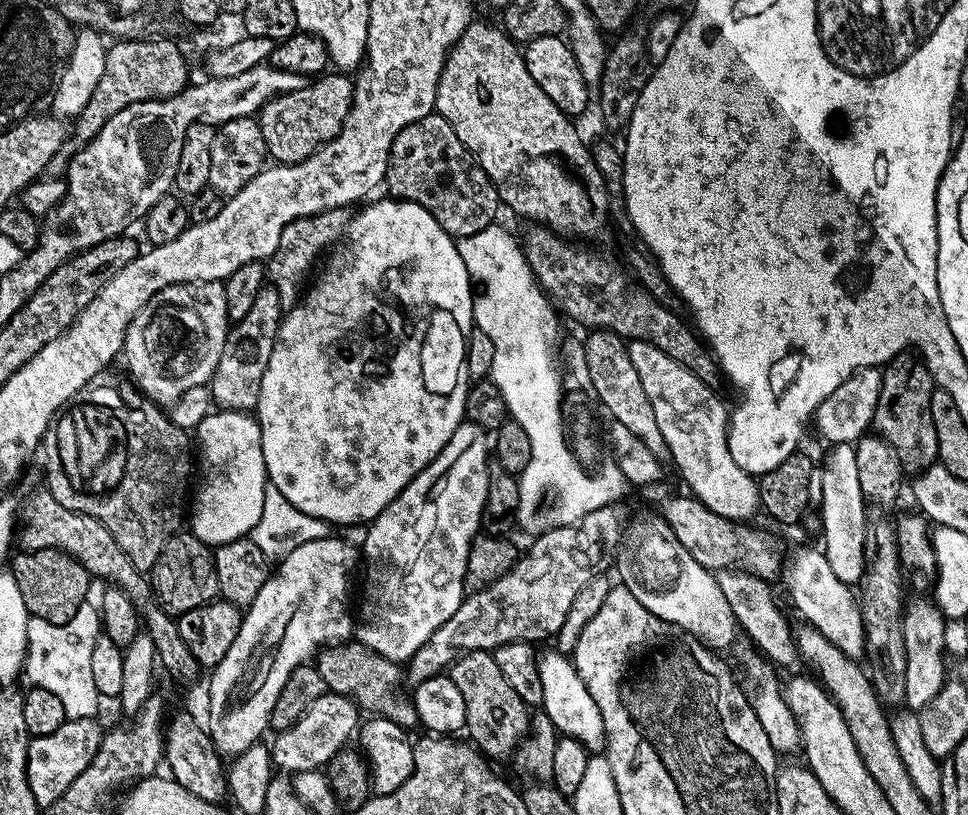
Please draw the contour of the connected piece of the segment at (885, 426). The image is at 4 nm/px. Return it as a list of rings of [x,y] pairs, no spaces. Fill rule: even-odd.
[[[915,351],[900,352],[882,368],[882,394],[874,410],[872,428],[896,451],[905,469],[923,469],[938,460],[938,434],[934,434],[934,418],[930,418],[932,375]]]

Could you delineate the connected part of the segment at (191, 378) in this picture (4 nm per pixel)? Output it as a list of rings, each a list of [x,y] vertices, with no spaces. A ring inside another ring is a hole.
[[[196,280],[192,284],[172,284],[168,288],[163,288],[158,294],[154,294],[154,298],[150,298],[150,302],[146,302],[146,306],[142,306],[142,310],[138,310],[138,314],[130,322],[128,333],[124,339],[122,360],[128,363],[128,368],[132,371],[133,378],[140,383],[141,390],[145,392],[141,393],[143,393],[149,401],[155,402],[160,406],[171,406],[186,390],[194,390],[194,386],[202,386],[211,381],[214,370],[218,366],[218,358],[222,358],[222,346],[228,337],[229,327],[230,321],[226,314],[226,294],[224,293],[224,285],[221,281]]]

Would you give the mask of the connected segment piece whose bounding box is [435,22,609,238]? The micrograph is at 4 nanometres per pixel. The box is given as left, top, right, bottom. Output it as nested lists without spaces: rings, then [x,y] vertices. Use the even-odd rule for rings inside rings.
[[[473,22],[468,25],[468,29],[460,35],[456,45],[448,53],[444,69],[438,78],[435,111],[442,118],[446,118],[446,122],[450,122],[450,126],[454,126],[454,134],[458,134],[462,146],[466,146],[469,154],[482,166],[482,170],[488,175],[492,185],[496,187],[496,193],[500,195],[500,203],[505,209],[509,208],[510,211],[517,212],[520,216],[525,216],[525,221],[546,224],[553,232],[558,232],[565,238],[576,238],[572,236],[596,236],[603,230],[604,224],[606,228],[606,225],[609,223],[608,191],[604,186],[604,179],[598,170],[598,166],[594,166],[591,147],[587,143],[584,145],[584,140],[580,137],[579,130],[572,125],[575,123],[567,114],[562,110],[558,110],[558,106],[554,106],[554,102],[550,102],[546,90],[542,90],[542,86],[538,86],[538,82],[534,82],[534,78],[530,78],[530,70],[526,70],[523,51],[518,47],[515,40],[511,40],[508,37],[508,33],[504,31],[503,27],[496,25],[495,28],[492,24],[479,24],[479,22]]]

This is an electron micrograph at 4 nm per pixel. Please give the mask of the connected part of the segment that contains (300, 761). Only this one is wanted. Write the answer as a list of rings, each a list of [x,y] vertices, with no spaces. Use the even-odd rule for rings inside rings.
[[[325,692],[322,698],[318,698],[318,702],[314,702],[314,706],[310,706],[310,710],[306,710],[306,714],[302,714],[302,718],[298,718],[294,726],[275,733],[276,741],[270,744],[273,765],[279,771],[281,768],[288,772],[284,774],[323,769],[330,758],[334,758],[334,754],[338,754],[351,741],[348,740],[351,736],[353,739],[361,720],[361,709],[356,707],[353,700],[337,692]]]

